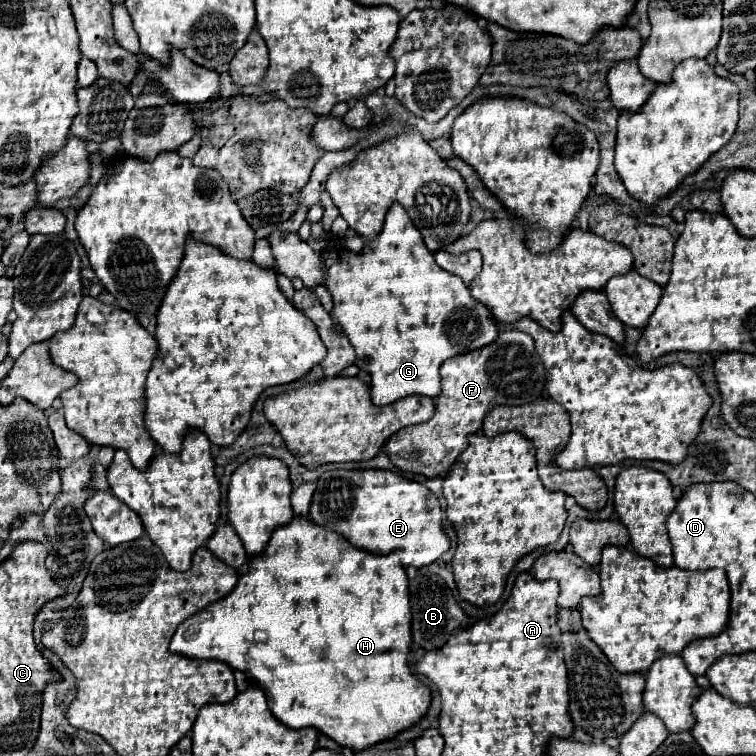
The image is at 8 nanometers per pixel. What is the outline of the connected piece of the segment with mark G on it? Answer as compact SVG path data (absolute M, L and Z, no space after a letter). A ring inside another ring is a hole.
M392 204L388 214L386 214L386 220L384 220L384 226L380 230L380 234L376 238L372 238L372 242L364 242L364 248L360 252L350 252L346 248L328 248L322 252L322 262L324 262L324 286L326 290L330 292L332 296L332 320L338 322L338 326L344 330L344 334L348 336L350 344L354 346L356 350L356 366L364 372L370 374L370 392L372 392L372 402L376 406L386 406L386 404L392 404L400 398L406 398L406 396L412 396L412 394L420 394L420 396L430 396L430 398L436 398L440 394L440 366L446 358L452 358L456 354L462 354L462 352L470 352L470 350L476 350L476 348L482 348L486 346L488 342L494 342L496 336L498 336L498 330L496 330L496 320L494 316L490 314L490 310L476 302L472 296L470 296L470 290L464 286L462 278L456 276L456 274L450 274L446 270L442 270L436 262L434 262L434 254L426 248L420 232L416 230L416 226L412 224L412 220L408 218L406 210L400 206L400 204Z

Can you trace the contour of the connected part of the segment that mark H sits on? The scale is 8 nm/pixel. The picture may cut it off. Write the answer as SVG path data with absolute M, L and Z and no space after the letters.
M294 516L288 524L278 526L272 532L264 552L250 556L248 572L238 576L238 584L234 586L234 590L230 594L226 594L226 598L212 602L210 606L192 614L188 620L184 620L176 628L176 632L170 640L170 650L178 652L182 656L194 656L194 658L206 658L206 660L216 658L216 660L230 664L232 668L236 668L240 672L248 672L248 676L254 678L266 692L268 706L282 724L286 724L290 728L312 726L312 728L320 730L322 734L330 736L332 740L336 740L340 746L348 746L352 750L362 750L366 746L372 746L376 742L396 736L404 728L410 728L428 710L430 690L412 676L408 662L406 662L406 656L410 652L410 640L412 640L410 620L412 620L412 612L410 612L410 596L408 596L408 578L404 572L404 566L400 564L398 552L372 554L368 550L360 550L360 548L352 546L342 534L324 530L324 526L316 526L316 522L312 522L310 518Z

